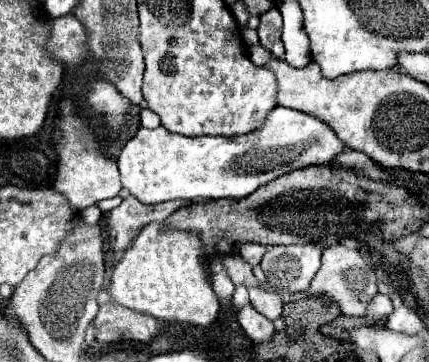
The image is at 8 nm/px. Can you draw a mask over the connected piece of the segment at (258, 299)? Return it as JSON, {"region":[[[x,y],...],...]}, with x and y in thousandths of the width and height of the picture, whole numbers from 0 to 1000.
{"region":[[[576,796],[580,801],[580,829],[599,862],[622,873],[627,884],[646,884],[655,873],[660,829],[646,812],[618,807],[608,796]]]}

